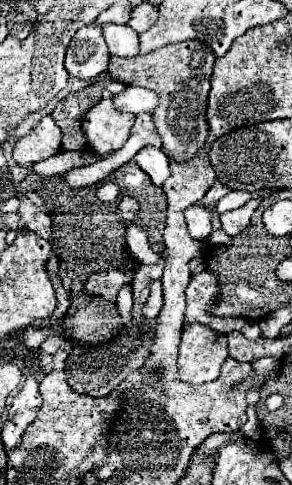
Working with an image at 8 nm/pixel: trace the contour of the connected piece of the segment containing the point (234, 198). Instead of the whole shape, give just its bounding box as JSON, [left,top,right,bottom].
[215,191,275,214]

